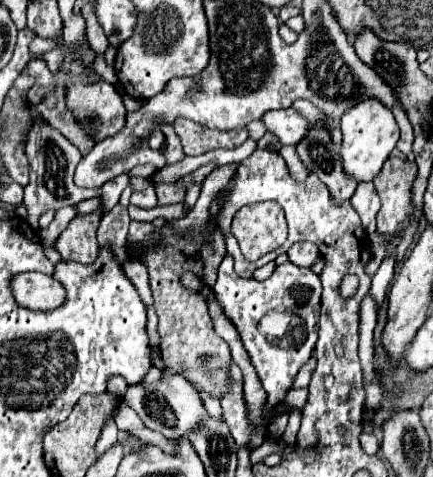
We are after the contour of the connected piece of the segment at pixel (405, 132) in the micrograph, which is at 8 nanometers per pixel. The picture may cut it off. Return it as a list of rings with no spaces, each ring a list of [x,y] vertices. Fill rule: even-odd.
[[[400,105],[398,107],[392,107],[390,111],[394,113],[396,123],[400,127],[400,141],[398,141],[396,147],[404,155],[410,155],[412,153],[412,143],[414,143],[414,129],[412,129],[412,125],[410,125],[410,121],[408,121],[408,117],[406,117],[406,113],[404,113],[404,109]]]

